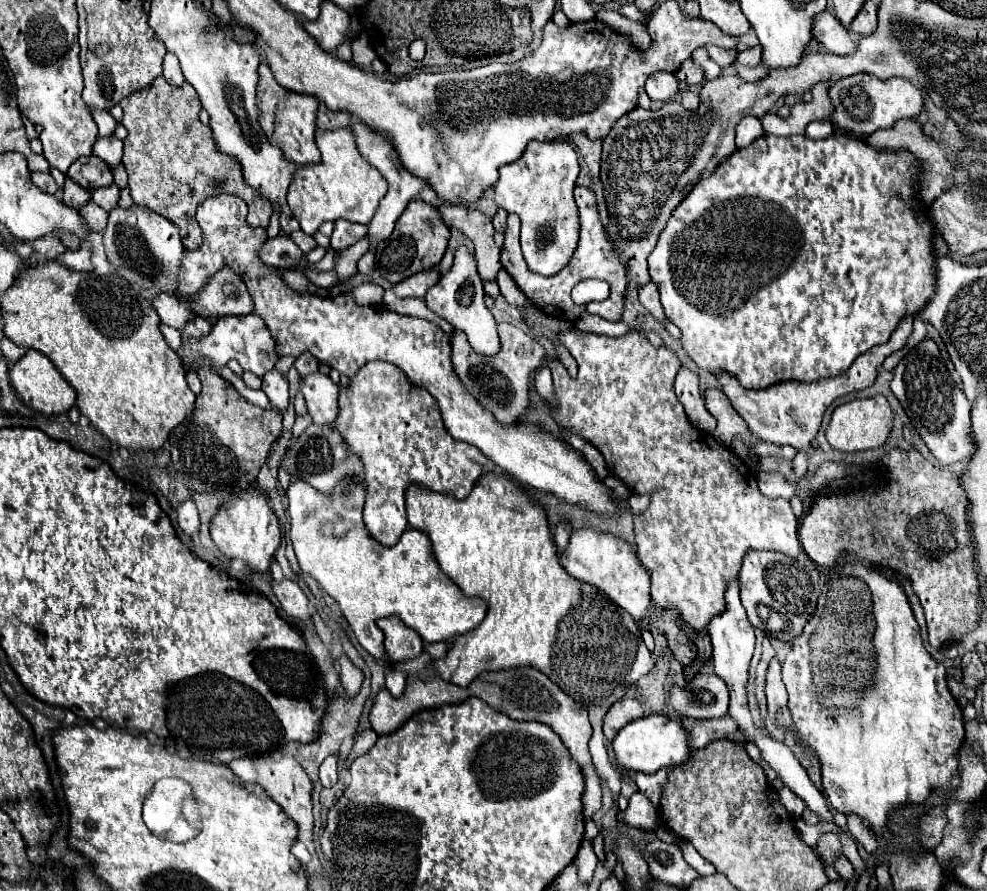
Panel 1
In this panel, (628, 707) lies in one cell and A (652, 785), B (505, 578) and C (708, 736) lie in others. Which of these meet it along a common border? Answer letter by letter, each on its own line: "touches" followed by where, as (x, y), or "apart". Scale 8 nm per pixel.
A: apart
B: touches (606, 714)
C: apart

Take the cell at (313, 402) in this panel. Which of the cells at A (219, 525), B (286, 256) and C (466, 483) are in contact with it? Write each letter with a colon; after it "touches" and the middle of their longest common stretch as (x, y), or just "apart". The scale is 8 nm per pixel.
A: apart
B: apart
C: touches (337, 405)

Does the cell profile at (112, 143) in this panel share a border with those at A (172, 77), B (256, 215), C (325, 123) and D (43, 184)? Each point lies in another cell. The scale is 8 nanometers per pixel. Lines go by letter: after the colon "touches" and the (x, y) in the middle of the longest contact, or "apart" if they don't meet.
A: apart
B: touches (123, 151)
C: apart
D: apart

